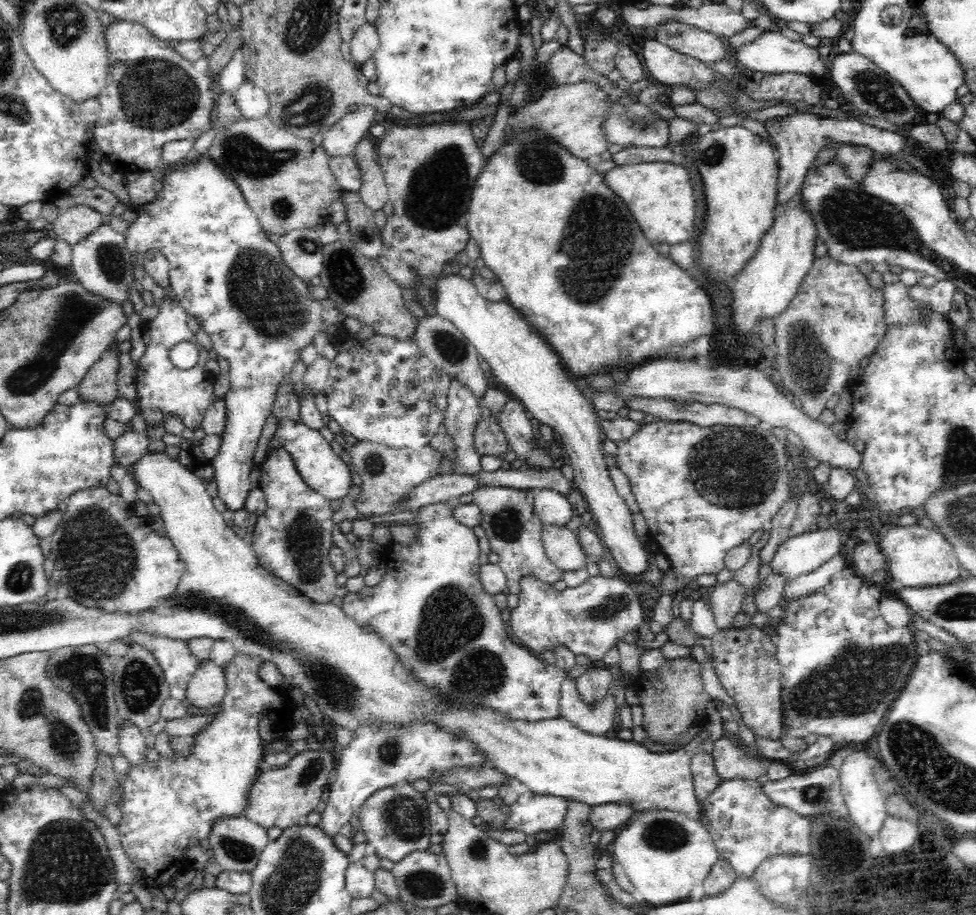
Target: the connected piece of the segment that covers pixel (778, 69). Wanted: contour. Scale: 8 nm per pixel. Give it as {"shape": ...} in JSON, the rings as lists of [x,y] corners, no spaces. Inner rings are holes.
{"shape":[[[780,28],[774,31],[763,31],[753,42],[744,44],[738,48],[729,47],[726,53],[731,53],[742,66],[754,72],[784,73],[794,72],[806,74],[818,79],[828,72],[826,59],[820,56],[818,47],[804,44],[802,41],[794,41],[782,35]]]}

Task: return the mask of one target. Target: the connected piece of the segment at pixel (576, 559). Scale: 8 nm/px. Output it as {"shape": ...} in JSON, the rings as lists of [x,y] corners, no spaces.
{"shape":[[[542,525],[542,543],[547,557],[562,572],[585,568],[588,562],[578,535],[566,525]]]}

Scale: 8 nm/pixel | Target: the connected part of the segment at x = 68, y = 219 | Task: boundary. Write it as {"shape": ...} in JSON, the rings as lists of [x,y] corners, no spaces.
{"shape":[[[69,206],[59,209],[58,217],[52,222],[51,232],[55,238],[64,239],[73,245],[104,223],[102,214],[90,206]]]}

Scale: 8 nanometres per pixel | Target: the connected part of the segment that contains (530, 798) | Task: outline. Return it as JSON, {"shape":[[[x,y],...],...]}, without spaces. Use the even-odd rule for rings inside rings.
{"shape":[[[524,792],[511,804],[510,816],[499,830],[517,830],[535,835],[558,829],[568,812],[569,802],[568,798]]]}

